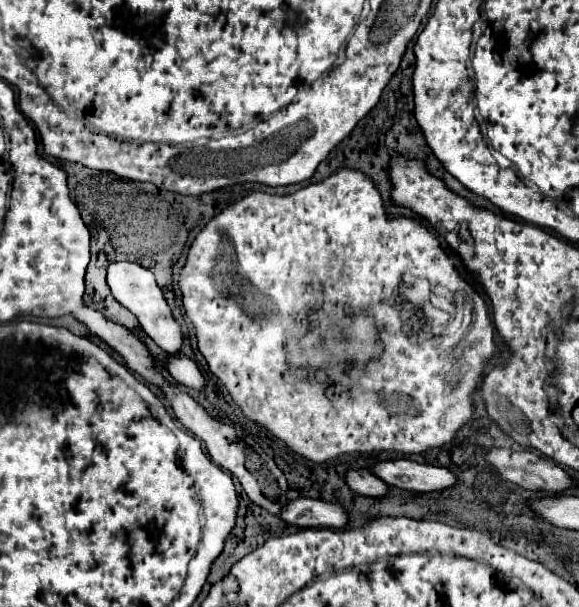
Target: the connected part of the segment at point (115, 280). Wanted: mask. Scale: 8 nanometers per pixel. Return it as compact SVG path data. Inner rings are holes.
M133 261L109 263L109 267L107 267L107 283L109 283L109 289L111 289L113 297L115 297L123 307L127 307L127 309L139 319L143 331L145 331L163 351L169 351L171 355L179 353L181 341L183 341L181 327L179 327L179 323L171 317L171 309L169 309L167 303L165 303L163 291L157 287L155 277L153 277L153 273L151 273L149 269L141 267L139 263L133 263Z

